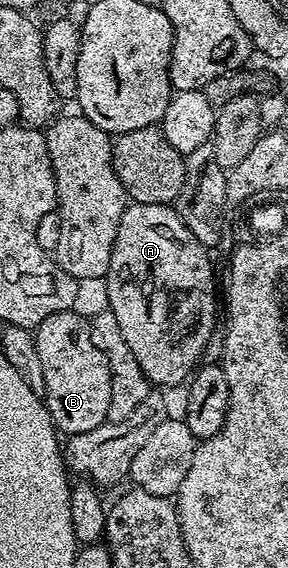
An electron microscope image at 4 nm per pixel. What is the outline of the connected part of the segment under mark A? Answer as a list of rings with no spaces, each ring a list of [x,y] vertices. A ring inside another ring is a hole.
[[[133,203],[126,206],[119,221],[111,265],[104,275],[109,298],[108,311],[115,313],[123,341],[135,355],[139,369],[150,384],[169,387],[181,378],[184,380],[194,370],[198,362],[196,359],[209,341],[209,334],[213,331],[213,317],[219,313],[219,301],[213,297],[213,263],[205,251],[208,251],[206,244],[200,243],[187,229],[187,225],[183,225],[176,210],[164,203]]]

